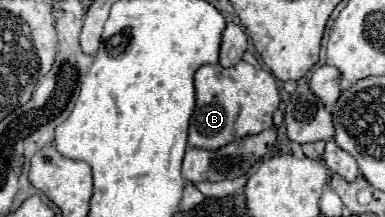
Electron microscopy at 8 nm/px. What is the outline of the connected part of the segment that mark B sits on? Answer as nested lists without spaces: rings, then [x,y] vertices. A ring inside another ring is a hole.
[[[246,61],[234,67],[204,65],[194,75],[196,107],[190,117],[188,145],[202,149],[220,149],[246,135],[256,135],[272,127],[272,115],[278,109],[278,85],[270,71],[254,69]]]

